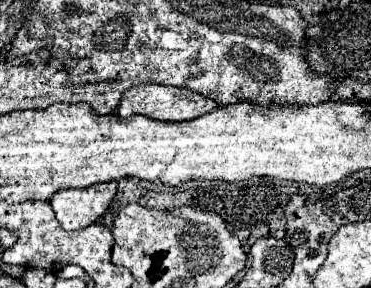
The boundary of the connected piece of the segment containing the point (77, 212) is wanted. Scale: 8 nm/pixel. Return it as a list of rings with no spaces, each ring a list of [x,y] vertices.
[[[117,181],[97,183],[85,189],[63,189],[49,201],[61,227],[75,231],[97,223],[117,193]]]

